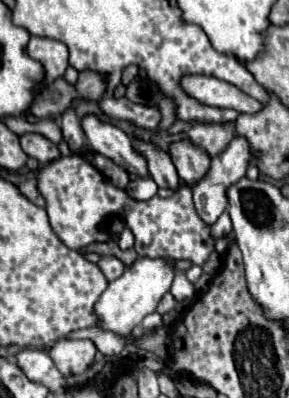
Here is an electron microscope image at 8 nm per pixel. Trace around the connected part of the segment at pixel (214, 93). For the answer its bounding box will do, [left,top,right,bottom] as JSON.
[180,75,264,113]

